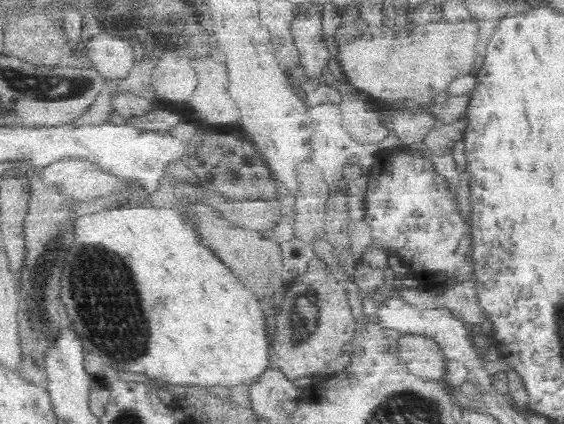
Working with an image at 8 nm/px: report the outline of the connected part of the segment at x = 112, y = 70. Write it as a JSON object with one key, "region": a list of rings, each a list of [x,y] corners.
{"region":[[[100,32],[89,38],[84,37],[82,42],[88,58],[93,62],[93,68],[106,80],[116,80],[126,77],[130,68],[135,63],[130,41],[112,36],[108,32]]]}

